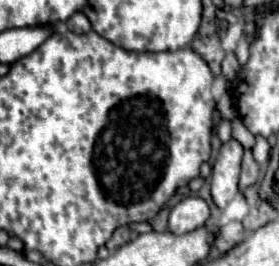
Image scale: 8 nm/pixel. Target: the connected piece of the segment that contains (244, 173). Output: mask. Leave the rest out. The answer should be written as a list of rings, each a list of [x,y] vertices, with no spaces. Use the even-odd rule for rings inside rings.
[[[249,148],[243,152],[243,162],[241,162],[241,190],[255,184],[259,178],[259,164],[253,160],[253,154]]]

